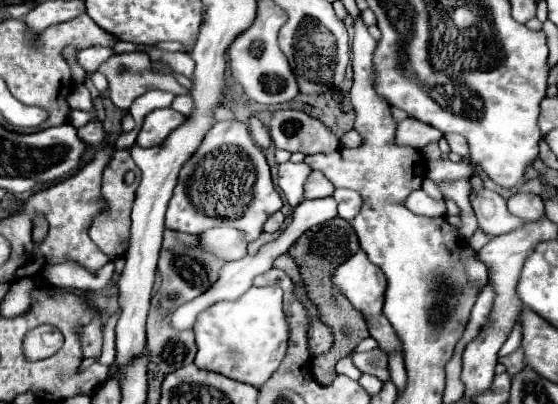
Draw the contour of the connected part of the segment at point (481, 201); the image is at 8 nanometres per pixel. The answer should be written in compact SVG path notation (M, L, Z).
M485 187L473 189L469 193L469 201L471 201L473 211L477 213L479 229L491 237L523 227L523 221L509 213L507 201L495 191L489 191Z

